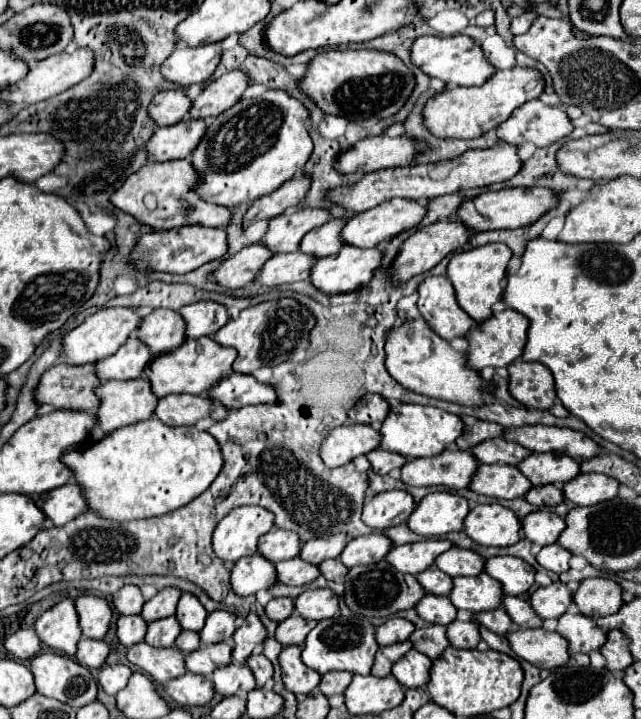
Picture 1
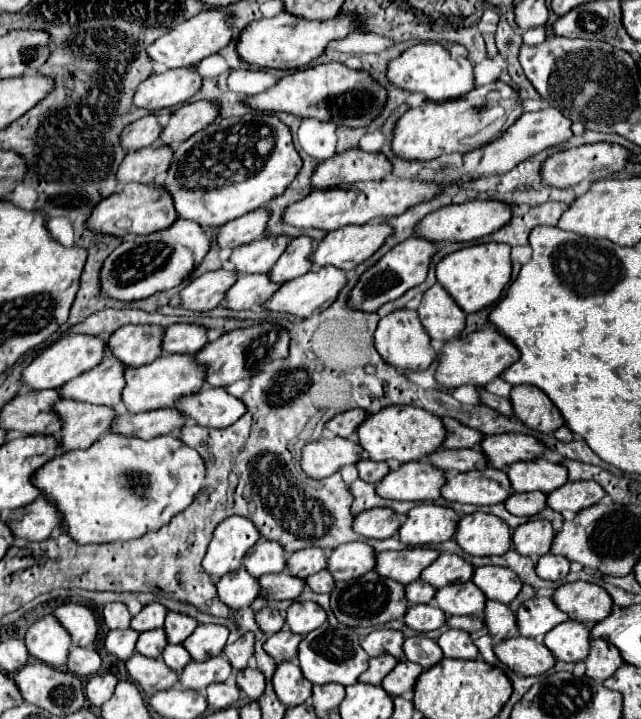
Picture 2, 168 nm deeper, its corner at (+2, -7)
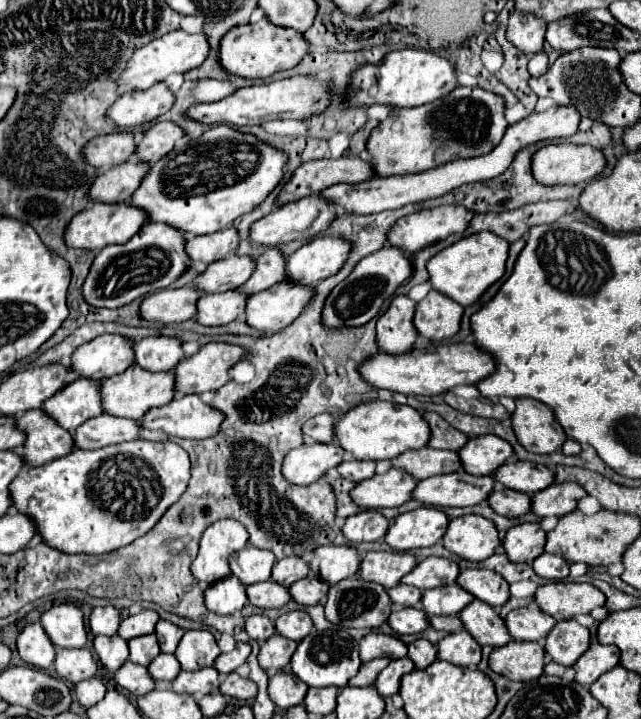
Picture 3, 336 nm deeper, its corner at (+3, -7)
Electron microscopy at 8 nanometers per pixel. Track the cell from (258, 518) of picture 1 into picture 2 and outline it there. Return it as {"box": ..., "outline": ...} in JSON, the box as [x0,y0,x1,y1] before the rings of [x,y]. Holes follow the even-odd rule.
{"box":[203,516,259,578],"outline":[[[241,516],[225,518],[213,532],[213,540],[203,558],[203,568],[213,578],[221,578],[243,566],[243,556],[259,540],[253,520]]]}

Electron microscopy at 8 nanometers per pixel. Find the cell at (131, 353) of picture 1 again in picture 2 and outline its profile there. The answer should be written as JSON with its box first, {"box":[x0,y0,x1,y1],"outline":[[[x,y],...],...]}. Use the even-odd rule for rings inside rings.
{"box":[63,352,127,406],"outline":[[[107,352],[103,364],[83,372],[79,378],[63,386],[63,398],[117,406],[121,402],[119,392],[123,392],[123,368],[127,366],[119,364],[119,360]]]}

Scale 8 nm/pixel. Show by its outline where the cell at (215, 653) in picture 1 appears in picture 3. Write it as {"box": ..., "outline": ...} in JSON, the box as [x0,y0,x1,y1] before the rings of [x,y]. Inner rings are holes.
{"box":[174,668,220,696],"outline":[[[202,668],[196,672],[186,672],[182,670],[174,678],[174,692],[186,692],[190,696],[204,696],[220,686],[220,676],[214,668]]]}

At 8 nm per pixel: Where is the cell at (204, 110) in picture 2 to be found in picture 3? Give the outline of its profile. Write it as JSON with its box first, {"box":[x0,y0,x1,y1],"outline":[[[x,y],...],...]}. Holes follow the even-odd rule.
{"box":[136,122,182,164],"outline":[[[156,122],[148,132],[144,132],[142,140],[136,144],[138,162],[154,164],[162,156],[166,156],[176,140],[182,138],[182,130],[172,122]]]}

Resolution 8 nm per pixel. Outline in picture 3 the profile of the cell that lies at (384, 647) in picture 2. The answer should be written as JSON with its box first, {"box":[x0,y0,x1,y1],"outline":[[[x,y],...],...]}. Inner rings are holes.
{"box":[358,632,406,662],"outline":[[[378,632],[364,636],[358,642],[358,648],[360,648],[360,660],[362,662],[374,660],[380,656],[388,656],[388,658],[404,658],[406,656],[406,646],[398,638],[378,634]]]}

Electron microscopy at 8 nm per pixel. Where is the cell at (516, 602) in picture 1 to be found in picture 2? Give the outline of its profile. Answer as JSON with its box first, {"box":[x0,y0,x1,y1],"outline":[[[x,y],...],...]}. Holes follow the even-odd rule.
{"box":[485,600,519,640],"outline":[[[487,600],[485,606],[485,626],[489,630],[489,634],[497,634],[503,640],[509,636],[517,636],[519,628],[517,628],[517,620],[515,614],[511,612],[509,606],[499,604],[495,600]]]}

